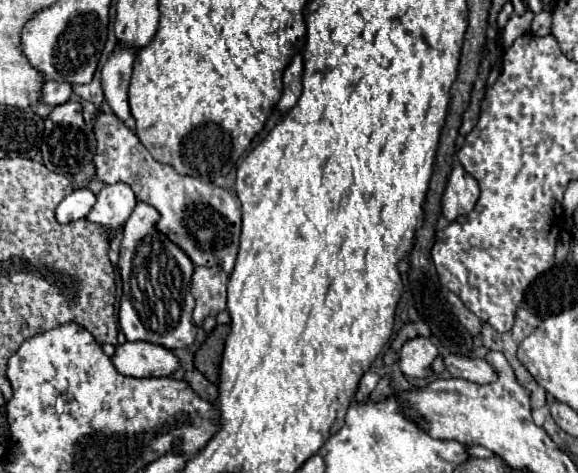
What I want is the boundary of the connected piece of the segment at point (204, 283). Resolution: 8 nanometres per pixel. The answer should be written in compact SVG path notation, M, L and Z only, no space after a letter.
M220 265L214 267L194 267L192 275L192 295L196 299L194 323L202 325L208 315L218 315L226 309L226 283L228 275Z

